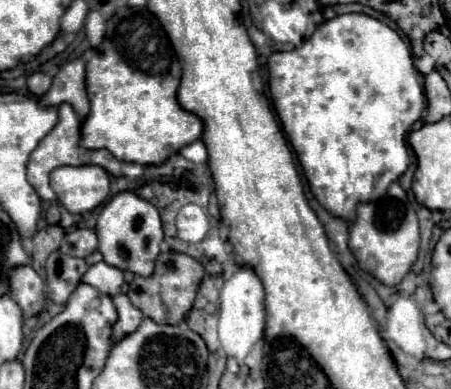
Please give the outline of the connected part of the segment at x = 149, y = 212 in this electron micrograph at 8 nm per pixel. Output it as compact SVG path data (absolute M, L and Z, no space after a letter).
M121 191L109 199L105 209L97 219L95 233L99 237L99 251L103 253L105 263L119 267L121 271L131 271L141 277L151 277L155 269L155 259L161 253L163 243L163 225L159 211L147 199L131 191Z

